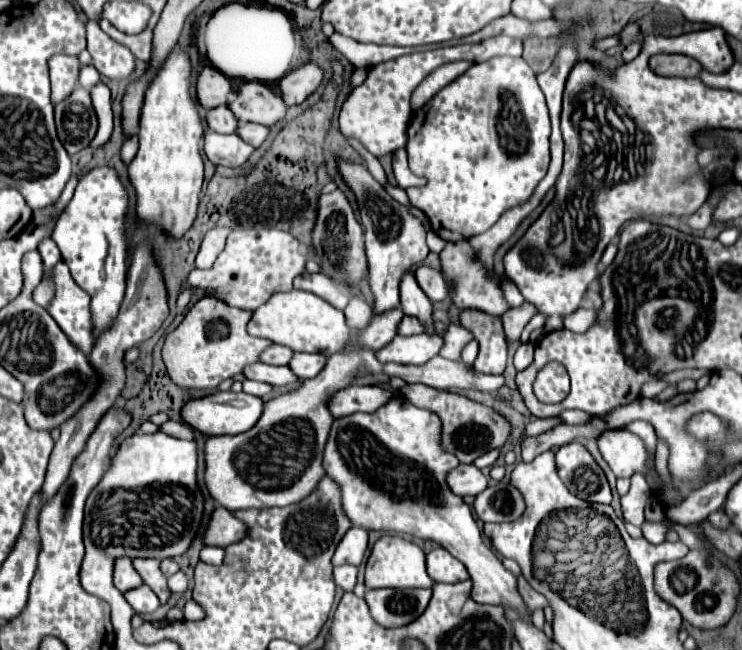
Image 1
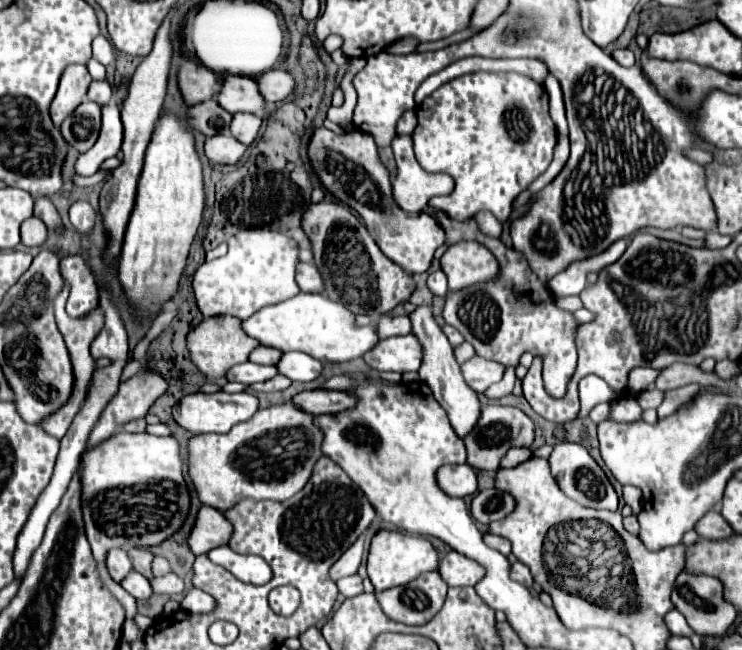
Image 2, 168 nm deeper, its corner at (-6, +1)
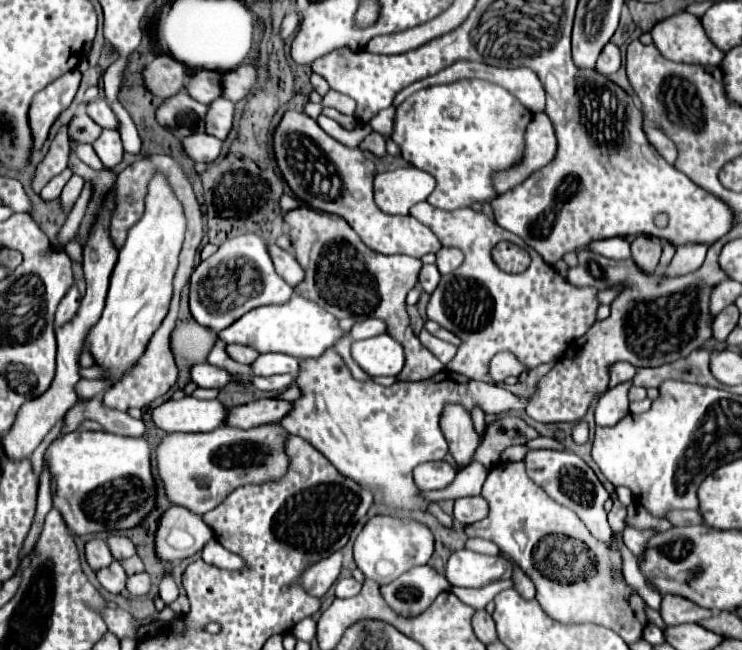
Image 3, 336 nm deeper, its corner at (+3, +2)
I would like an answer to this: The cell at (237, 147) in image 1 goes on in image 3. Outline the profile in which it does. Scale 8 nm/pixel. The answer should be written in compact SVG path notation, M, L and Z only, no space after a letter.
M197 133L197 135L189 135L183 139L183 147L185 153L193 159L193 161L201 161L201 163L213 163L223 147L223 141L207 135L207 133Z

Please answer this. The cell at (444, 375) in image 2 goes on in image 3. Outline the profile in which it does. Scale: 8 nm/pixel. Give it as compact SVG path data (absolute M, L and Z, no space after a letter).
M447 403L443 407L439 425L449 443L449 453L461 467L469 465L479 443L479 435L473 427L471 413L459 403Z

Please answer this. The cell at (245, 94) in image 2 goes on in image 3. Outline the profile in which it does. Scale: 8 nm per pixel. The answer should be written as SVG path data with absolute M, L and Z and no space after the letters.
M195 71L189 77L187 93L199 103L211 105L215 99L223 97L223 73L219 71Z

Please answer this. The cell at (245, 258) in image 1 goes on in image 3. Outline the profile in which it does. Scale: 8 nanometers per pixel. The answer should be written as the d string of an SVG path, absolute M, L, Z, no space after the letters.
M253 233L227 239L223 245L219 245L215 255L195 267L189 283L189 309L193 319L215 333L223 331L255 307L285 303L293 295L293 287L287 285L273 267L267 241Z

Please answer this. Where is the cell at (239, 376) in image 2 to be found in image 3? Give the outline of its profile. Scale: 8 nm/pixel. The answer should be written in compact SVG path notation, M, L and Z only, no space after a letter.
M201 363L201 365L193 367L191 379L199 387L219 387L219 389L223 389L227 383L239 381L239 375L233 375L233 373L229 373L229 371L221 369L221 367L211 365L211 363Z

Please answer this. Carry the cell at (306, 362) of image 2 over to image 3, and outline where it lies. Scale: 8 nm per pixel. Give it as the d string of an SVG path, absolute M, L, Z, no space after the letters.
M265 353L257 357L257 363L251 365L255 375L279 375L279 373L299 373L299 359L285 353Z

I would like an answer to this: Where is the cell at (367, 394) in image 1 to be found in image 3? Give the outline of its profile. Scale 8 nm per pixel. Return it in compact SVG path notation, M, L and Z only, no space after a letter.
M259 399L247 405L233 407L233 415L229 415L229 423L233 427L255 427L261 423L281 421L293 409L291 401L283 399Z

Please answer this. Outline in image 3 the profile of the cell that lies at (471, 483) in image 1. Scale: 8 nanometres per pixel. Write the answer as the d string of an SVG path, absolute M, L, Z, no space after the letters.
M429 461L421 463L417 471L413 471L413 477L417 487L423 487L423 491L433 491L451 485L457 477L457 471L447 461Z

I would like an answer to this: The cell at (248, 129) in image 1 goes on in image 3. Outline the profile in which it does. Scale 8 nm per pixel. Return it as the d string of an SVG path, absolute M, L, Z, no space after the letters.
M217 99L217 103L209 105L209 119L207 119L207 133L215 135L217 139L225 141L231 127L233 127L233 115L235 115L235 103L229 99Z

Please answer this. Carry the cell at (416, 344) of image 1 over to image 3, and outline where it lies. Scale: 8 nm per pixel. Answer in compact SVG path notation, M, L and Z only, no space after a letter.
M387 333L373 339L355 341L351 345L351 357L367 375L397 377L405 365L405 353L401 343Z

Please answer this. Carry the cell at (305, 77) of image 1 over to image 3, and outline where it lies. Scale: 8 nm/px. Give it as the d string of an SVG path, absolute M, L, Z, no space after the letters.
M249 63L237 67L237 71L225 73L225 97L233 103L239 103L257 85L257 79L259 79L257 67Z

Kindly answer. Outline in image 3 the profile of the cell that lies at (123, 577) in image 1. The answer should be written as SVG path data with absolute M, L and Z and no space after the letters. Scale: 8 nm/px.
M93 539L85 545L85 557L87 557L87 563L95 571L99 571L103 567L109 567L113 563L113 555L111 555L107 543L101 541L101 539Z

